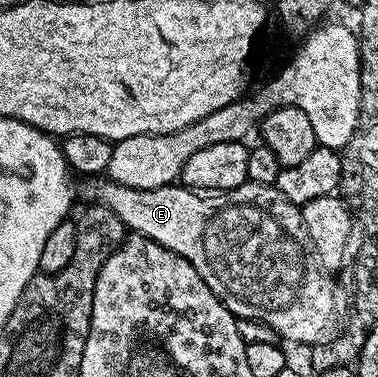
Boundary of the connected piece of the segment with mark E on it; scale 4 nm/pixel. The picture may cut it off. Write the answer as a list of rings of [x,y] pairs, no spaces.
[[[91,176],[84,182],[87,183],[83,186],[83,194],[88,198],[86,200],[88,203],[109,208],[122,220],[128,231],[145,236],[149,240],[169,248],[169,252],[189,260],[189,264],[193,264],[193,268],[197,268],[197,276],[201,276],[201,280],[205,280],[205,284],[209,284],[209,288],[221,300],[221,304],[225,304],[225,308],[229,308],[229,312],[235,315],[236,319],[248,318],[254,322],[265,324],[269,328],[273,328],[275,335],[282,339],[284,343],[300,342],[304,348],[317,346],[320,342],[328,341],[336,333],[335,286],[331,283],[331,280],[333,280],[332,275],[323,270],[317,261],[316,255],[311,251],[312,242],[307,234],[300,207],[293,205],[289,200],[285,200],[285,196],[281,196],[281,192],[276,190],[274,185],[266,186],[265,184],[245,181],[232,190],[200,192],[182,184],[172,184],[159,188],[129,188],[123,184],[110,181],[103,176]]]

